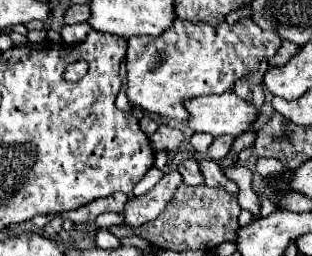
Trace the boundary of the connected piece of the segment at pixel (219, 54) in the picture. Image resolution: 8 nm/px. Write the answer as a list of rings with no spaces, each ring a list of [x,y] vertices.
[[[177,19],[175,25],[167,31],[169,39],[163,35],[159,37],[131,37],[127,39],[127,97],[129,103],[135,107],[141,107],[149,113],[161,115],[165,119],[173,119],[173,121],[181,121],[185,123],[189,119],[187,109],[183,107],[183,103],[187,99],[193,97],[201,97],[201,95],[211,95],[211,93],[225,93],[233,87],[233,83],[237,79],[247,77],[249,73],[255,73],[259,69],[259,63],[263,59],[271,59],[277,49],[281,47],[281,39],[275,31],[263,31],[253,19],[239,19],[237,23],[229,25],[227,21],[223,21],[221,25],[209,25],[209,23],[191,23],[191,21],[181,21]]]

